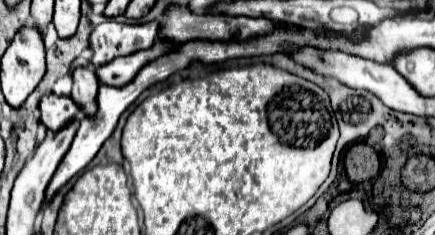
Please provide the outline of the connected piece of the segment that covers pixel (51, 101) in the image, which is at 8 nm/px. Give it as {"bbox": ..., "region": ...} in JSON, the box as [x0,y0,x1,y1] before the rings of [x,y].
{"bbox":[39,94,77,132],"region":[[[55,94],[43,96],[39,108],[41,108],[41,122],[47,126],[47,130],[53,132],[57,132],[61,126],[65,126],[65,122],[77,116],[77,106],[73,106],[73,100],[65,96]]]}

